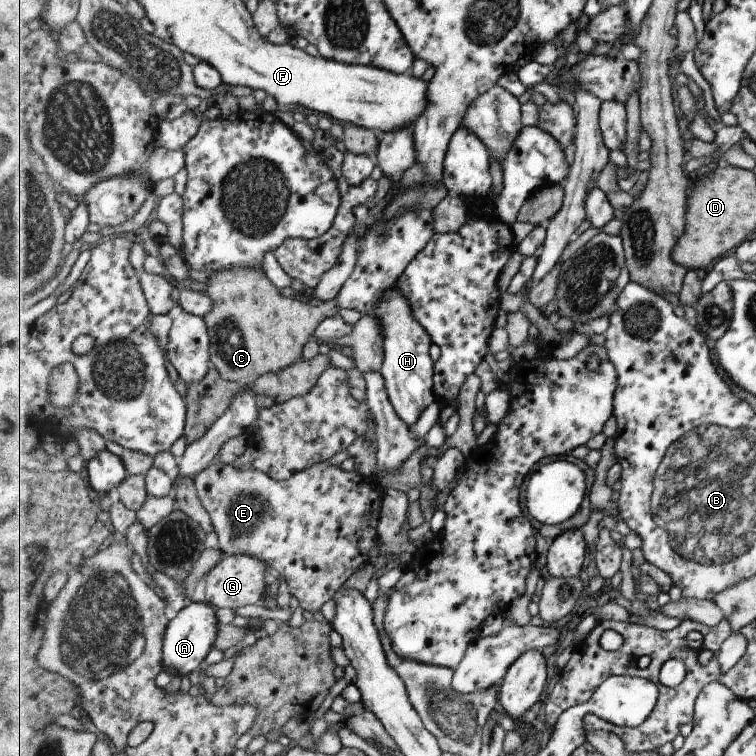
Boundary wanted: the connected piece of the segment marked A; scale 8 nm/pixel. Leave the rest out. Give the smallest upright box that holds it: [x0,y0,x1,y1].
[163,602,219,678]

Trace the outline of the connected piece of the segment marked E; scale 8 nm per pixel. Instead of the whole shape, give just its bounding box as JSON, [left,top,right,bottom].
[194,461,384,615]

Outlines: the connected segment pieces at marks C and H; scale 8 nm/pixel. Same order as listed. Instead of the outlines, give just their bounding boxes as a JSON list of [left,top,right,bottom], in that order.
[[204,266,340,384],[373,286,437,428]]

